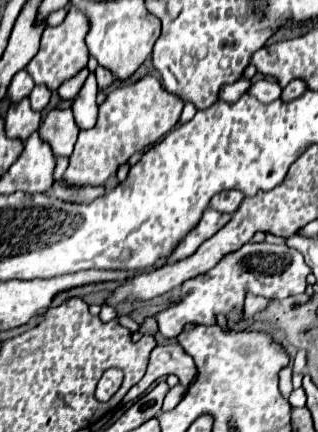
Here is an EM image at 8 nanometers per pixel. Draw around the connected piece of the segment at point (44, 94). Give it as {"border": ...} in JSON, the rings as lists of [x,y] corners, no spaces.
{"border":[[[43,84],[35,86],[33,92],[29,94],[29,100],[31,100],[31,108],[35,108],[37,112],[41,112],[49,104],[49,100],[51,100],[51,90],[43,88]]]}

